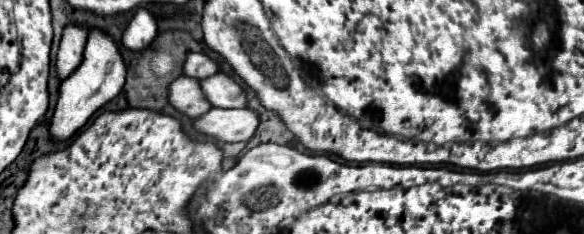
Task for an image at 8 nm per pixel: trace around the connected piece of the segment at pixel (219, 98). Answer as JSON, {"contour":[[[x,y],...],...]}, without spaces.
{"contour":[[[218,72],[210,78],[200,80],[200,88],[204,98],[214,108],[244,108],[246,106],[244,90],[228,74]]]}

